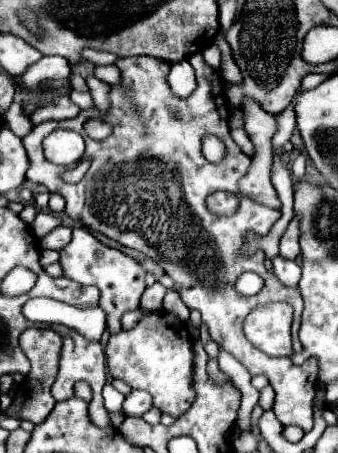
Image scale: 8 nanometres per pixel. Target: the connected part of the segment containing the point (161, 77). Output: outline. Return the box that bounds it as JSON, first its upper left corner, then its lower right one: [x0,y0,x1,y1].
[23,53,318,433]

